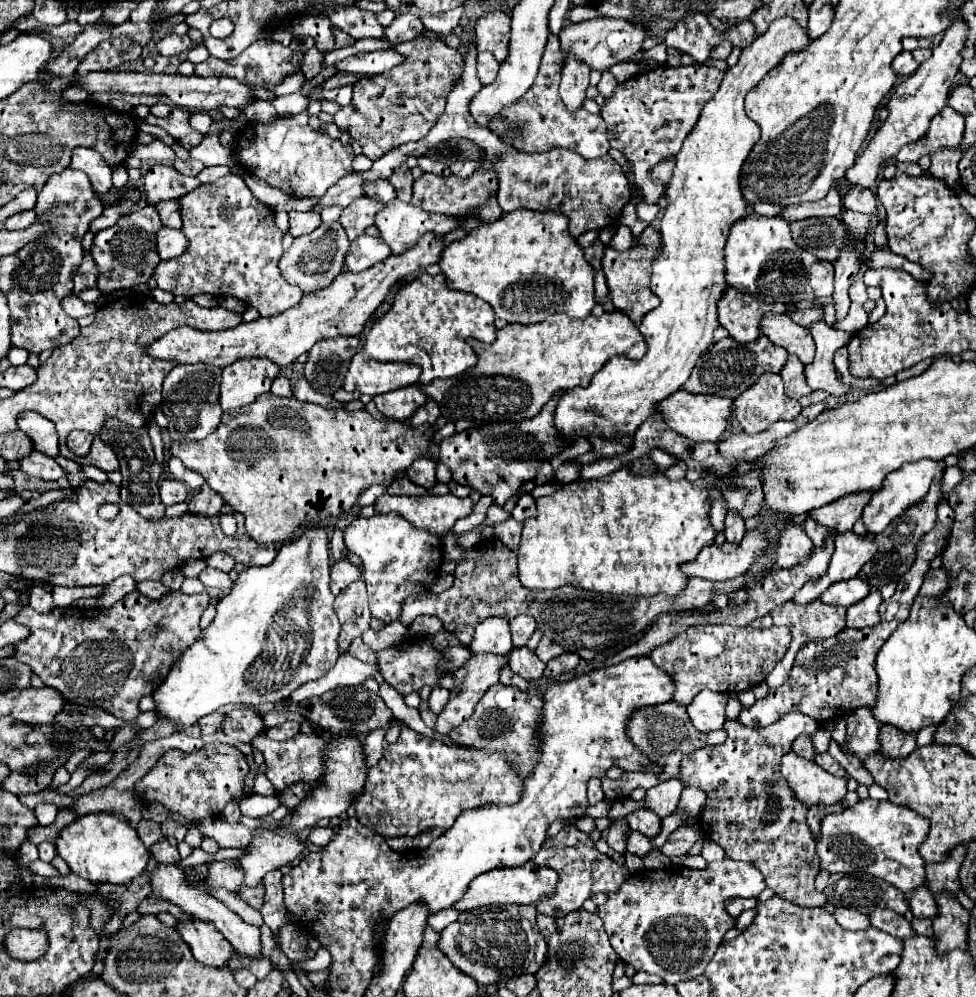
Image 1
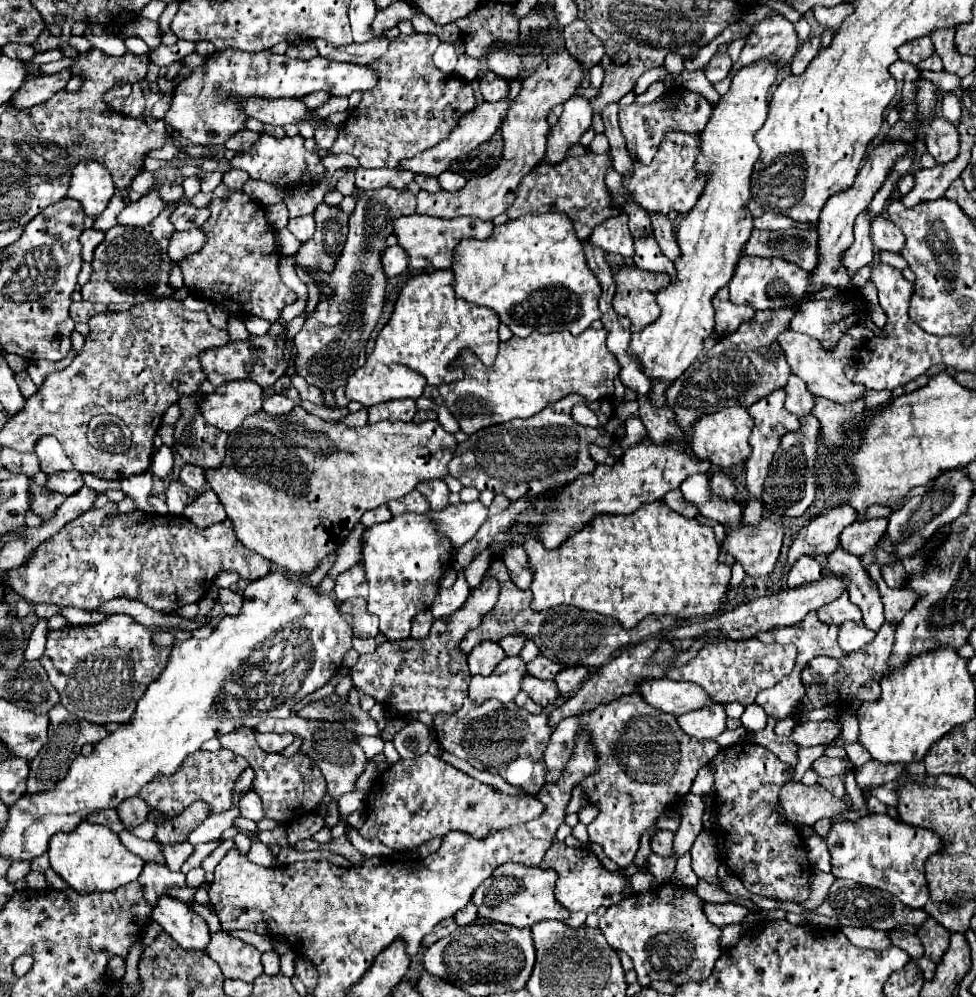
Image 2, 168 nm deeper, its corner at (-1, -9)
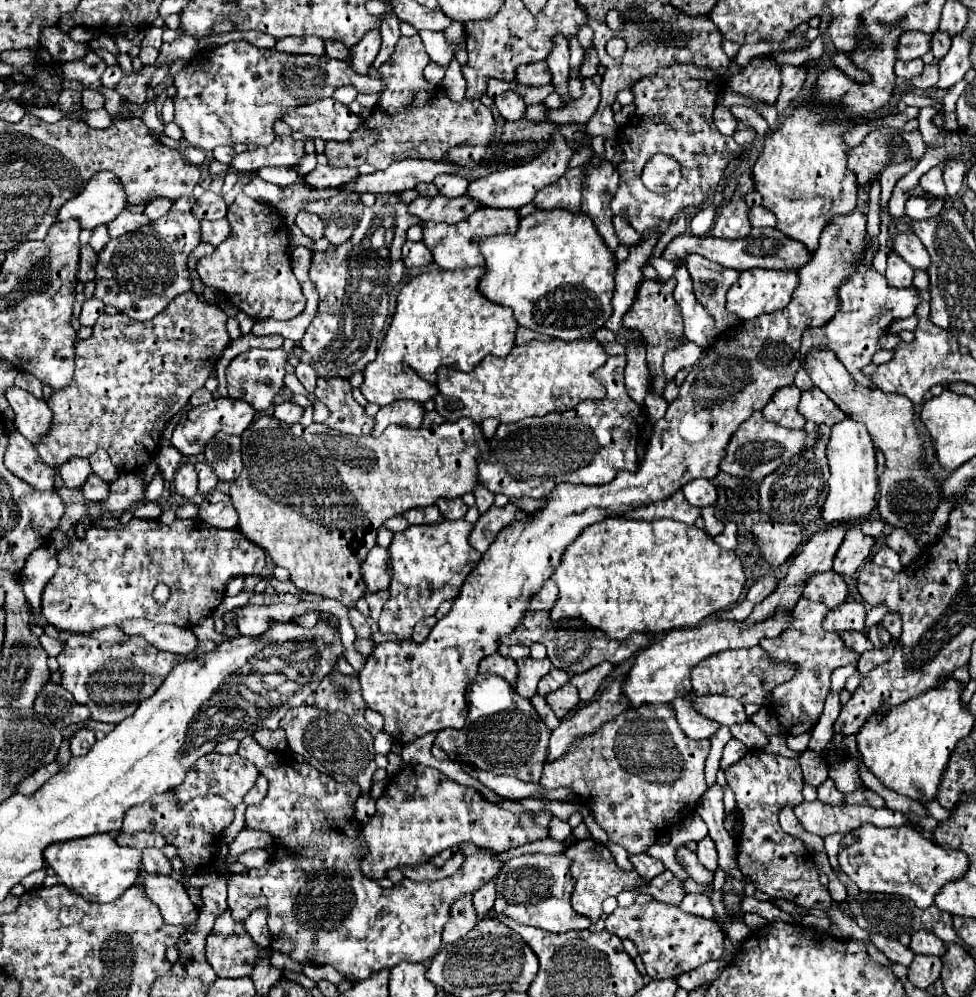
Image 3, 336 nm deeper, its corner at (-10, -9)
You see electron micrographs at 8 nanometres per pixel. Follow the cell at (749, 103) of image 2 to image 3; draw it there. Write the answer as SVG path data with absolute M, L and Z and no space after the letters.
M744 170L738 176L738 184L736 190L730 198L730 202L726 206L720 208L714 226L710 230L710 234L714 238L726 238L726 240L740 240L746 238L752 230L752 224L748 220L750 214L750 206L746 204L746 196L752 194L754 188L754 176L750 170Z

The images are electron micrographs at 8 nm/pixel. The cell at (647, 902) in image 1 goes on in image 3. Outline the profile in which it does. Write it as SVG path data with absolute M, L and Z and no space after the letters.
M658 900L616 908L610 916L606 916L606 930L612 930L620 940L632 940L636 944L652 980L678 978L704 962L718 960L724 952L724 934L714 920L688 914L680 910L680 906Z

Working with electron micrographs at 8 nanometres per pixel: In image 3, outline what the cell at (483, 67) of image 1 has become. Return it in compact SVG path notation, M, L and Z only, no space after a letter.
M508 90L504 94L500 94L498 98L494 98L494 104L498 108L498 112L506 118L506 120L520 120L524 118L524 100L520 94L516 94L514 90Z

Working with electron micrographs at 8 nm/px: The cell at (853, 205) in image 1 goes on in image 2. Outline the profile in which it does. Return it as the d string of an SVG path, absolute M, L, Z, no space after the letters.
M883 216L873 218L871 238L873 238L873 244L877 250L887 250L887 252L899 254L899 250L903 250L903 246L905 246L903 232L889 218L883 218Z

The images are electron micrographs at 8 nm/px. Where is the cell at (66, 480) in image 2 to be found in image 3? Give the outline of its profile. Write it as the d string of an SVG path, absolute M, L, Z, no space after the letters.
M90 474L88 480L80 486L80 490L86 500L100 502L100 498L104 498L104 494L108 494L108 484L102 478L98 478L96 474Z

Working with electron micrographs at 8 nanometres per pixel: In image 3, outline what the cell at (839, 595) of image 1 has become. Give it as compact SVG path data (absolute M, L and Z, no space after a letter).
M842 602L826 614L822 626L828 632L862 632L866 626L866 606L862 602Z

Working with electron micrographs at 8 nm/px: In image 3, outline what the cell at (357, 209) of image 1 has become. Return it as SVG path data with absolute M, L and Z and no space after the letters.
M388 194L388 200L376 198L374 206L364 208L364 218L356 226L352 238L344 242L344 246L328 246L324 252L312 256L308 276L320 294L320 304L316 318L300 340L300 346L312 356L312 368L320 378L350 378L354 372L364 370L364 366L376 358L378 336L388 320L388 292L392 292L394 286L402 280L404 262L400 250L406 242L406 230L414 224L420 224L420 218L408 214L408 202L404 202L398 194Z

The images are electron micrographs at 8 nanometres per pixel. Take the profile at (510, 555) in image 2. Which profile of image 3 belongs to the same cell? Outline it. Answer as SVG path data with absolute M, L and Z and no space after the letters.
M548 580L544 582L544 586L538 590L538 594L534 594L530 600L528 600L528 608L530 610L550 610L554 600L558 598L558 586Z

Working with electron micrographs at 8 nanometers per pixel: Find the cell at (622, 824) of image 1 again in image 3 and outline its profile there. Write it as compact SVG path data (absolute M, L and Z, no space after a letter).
M672 704L630 708L598 732L576 738L568 750L562 758L544 766L540 784L544 788L570 786L592 810L610 842L624 846L630 856L644 854L656 842L660 830L690 816L708 790L704 762L710 740L688 738L676 722Z

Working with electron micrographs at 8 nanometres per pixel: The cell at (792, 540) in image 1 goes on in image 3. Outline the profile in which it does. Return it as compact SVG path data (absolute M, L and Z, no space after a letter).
M834 570L812 572L806 578L806 586L804 586L802 596L812 602L822 602L828 608L834 608L846 600L848 588L846 588L846 582Z

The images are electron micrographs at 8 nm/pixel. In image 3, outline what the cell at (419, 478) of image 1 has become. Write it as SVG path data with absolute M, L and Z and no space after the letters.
M442 498L436 506L440 508L442 516L448 518L448 520L458 520L458 518L462 518L462 516L466 514L466 510L468 510L468 506L464 504L462 498L454 498L454 500L444 500L444 498Z

